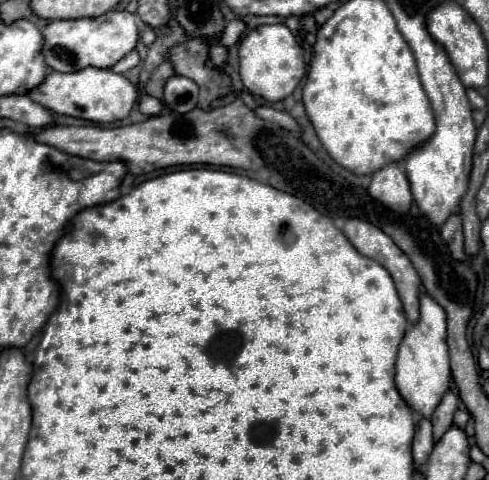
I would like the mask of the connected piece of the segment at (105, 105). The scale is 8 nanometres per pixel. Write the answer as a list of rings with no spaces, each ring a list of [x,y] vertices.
[[[84,68],[78,72],[70,72],[70,74],[52,72],[46,76],[46,80],[38,88],[30,90],[28,96],[34,102],[44,104],[48,110],[52,110],[56,114],[84,118],[84,120],[92,120],[98,124],[112,124],[112,122],[124,120],[130,114],[130,110],[138,98],[138,88],[128,78],[124,78],[122,74],[116,74],[112,70]]]

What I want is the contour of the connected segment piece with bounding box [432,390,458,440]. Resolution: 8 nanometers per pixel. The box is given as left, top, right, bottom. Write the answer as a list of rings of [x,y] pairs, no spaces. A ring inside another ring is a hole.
[[[448,390],[440,404],[436,406],[434,414],[432,414],[432,424],[434,424],[434,440],[438,440],[450,426],[452,426],[452,416],[456,412],[456,404],[458,404],[458,398],[452,390]]]

